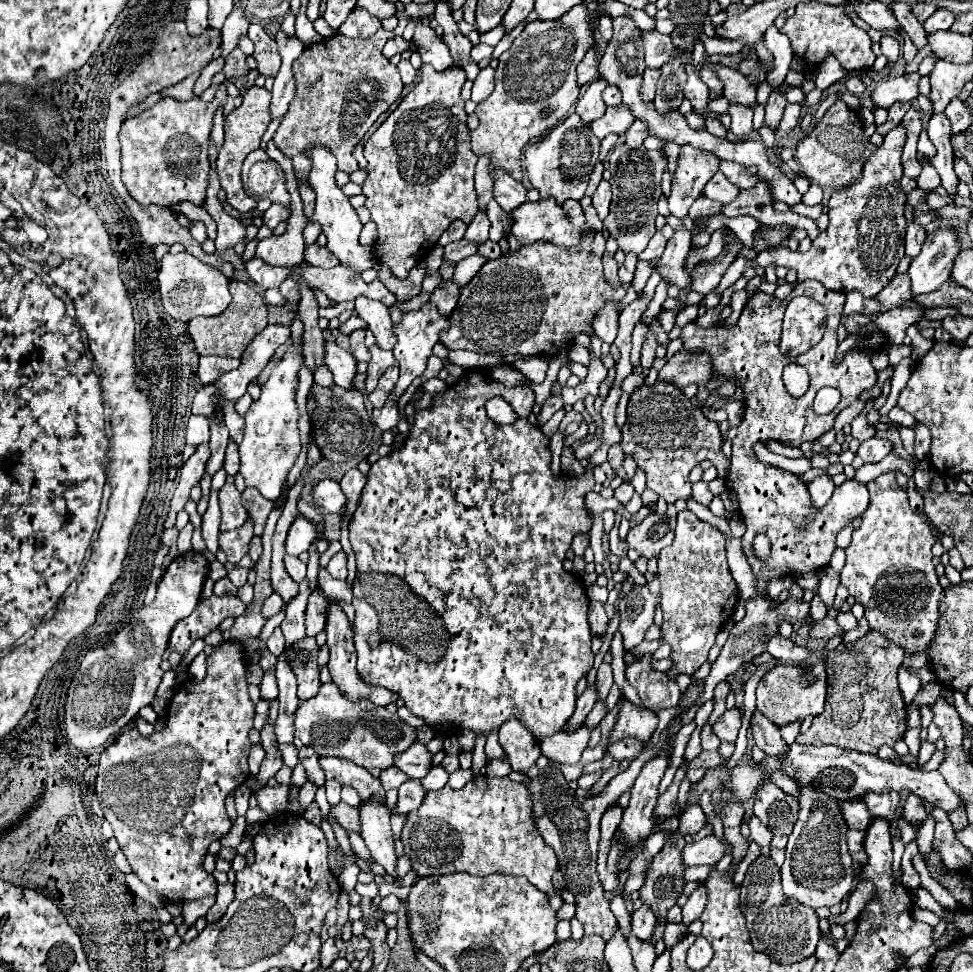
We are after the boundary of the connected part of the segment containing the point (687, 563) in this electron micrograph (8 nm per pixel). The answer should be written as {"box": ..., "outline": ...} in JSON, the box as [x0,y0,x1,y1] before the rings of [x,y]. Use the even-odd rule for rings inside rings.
{"box":[657,511,738,677],"outline":[[[680,511],[676,523],[676,537],[670,547],[664,547],[657,558],[660,581],[660,605],[664,611],[662,637],[672,647],[674,667],[670,677],[678,673],[696,673],[708,659],[714,637],[724,619],[728,619],[738,601],[738,589],[730,575],[726,561],[726,539],[720,529],[698,519],[692,511]]]}

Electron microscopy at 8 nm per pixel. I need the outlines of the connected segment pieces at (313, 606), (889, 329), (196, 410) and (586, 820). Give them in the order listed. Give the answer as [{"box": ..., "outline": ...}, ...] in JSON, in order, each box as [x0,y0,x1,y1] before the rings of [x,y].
[{"box":[306,589,326,637],"outline":[[[316,589],[308,597],[306,605],[306,635],[316,637],[316,633],[324,629],[324,623],[326,623],[326,595],[320,589]]]},{"box":[874,309,922,345],"outline":[[[890,309],[886,313],[880,313],[874,321],[874,325],[884,331],[884,335],[896,343],[902,345],[904,333],[908,329],[908,325],[916,325],[922,319],[922,309]]]},{"box":[192,385,212,417],"outline":[[[206,385],[206,387],[202,387],[198,393],[196,393],[196,397],[194,397],[194,403],[192,403],[192,413],[194,415],[206,415],[206,417],[210,417],[212,415],[212,385]]]},{"box":[526,731,668,941],"outline":[[[662,731],[658,745],[654,749],[640,753],[630,763],[630,767],[626,771],[620,771],[606,785],[606,789],[596,797],[588,799],[588,797],[582,797],[580,793],[576,793],[574,789],[570,789],[560,771],[550,771],[550,773],[538,775],[538,777],[530,779],[530,783],[526,783],[530,793],[532,793],[532,803],[540,803],[544,807],[542,813],[536,815],[538,831],[544,837],[544,841],[554,849],[556,857],[558,857],[558,867],[560,867],[560,871],[564,871],[564,877],[568,881],[568,889],[574,893],[574,899],[576,899],[576,903],[574,903],[576,905],[576,919],[584,925],[584,933],[588,933],[588,935],[602,935],[608,941],[612,937],[612,933],[616,933],[616,929],[618,929],[618,921],[616,921],[614,913],[610,911],[606,891],[604,891],[604,887],[598,879],[598,871],[596,871],[598,843],[600,843],[600,817],[608,805],[618,801],[618,797],[634,785],[644,763],[650,761],[658,749],[662,749],[662,741],[666,735],[668,733]]]}]

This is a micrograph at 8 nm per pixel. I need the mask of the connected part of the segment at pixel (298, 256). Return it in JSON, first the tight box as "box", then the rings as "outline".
{"box":[256,139,308,267],"outline":[[[272,139],[267,144],[266,153],[281,166],[286,175],[286,187],[291,196],[291,215],[284,235],[280,235],[280,237],[270,235],[270,237],[258,241],[256,257],[260,257],[264,263],[274,265],[274,267],[276,265],[278,267],[294,267],[294,265],[298,265],[302,261],[302,251],[304,251],[302,229],[304,229],[304,225],[308,221],[304,217],[304,207],[298,191],[298,183],[291,159],[280,152]]]}

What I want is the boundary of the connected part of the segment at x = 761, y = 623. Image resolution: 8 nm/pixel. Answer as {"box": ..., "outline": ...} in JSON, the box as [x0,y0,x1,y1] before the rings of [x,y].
{"box":[682,597,810,723],"outline":[[[768,597],[746,599],[746,615],[744,615],[744,619],[732,625],[730,637],[728,637],[728,641],[724,643],[724,647],[722,647],[718,659],[716,659],[714,665],[712,665],[710,675],[708,675],[706,681],[704,681],[704,693],[700,695],[698,705],[694,705],[688,713],[684,713],[682,723],[690,723],[690,721],[694,719],[696,709],[698,709],[704,701],[708,701],[708,699],[714,697],[714,687],[716,687],[722,679],[726,679],[730,673],[736,673],[740,667],[744,667],[746,663],[754,661],[754,657],[758,657],[760,653],[766,651],[768,637],[772,637],[772,633],[778,633],[778,625],[780,625],[782,621],[788,621],[790,625],[796,625],[798,621],[808,619],[808,617],[810,617],[810,603],[806,603],[806,601],[802,601],[802,599],[788,597],[788,599],[786,599],[784,603],[780,603],[780,605],[776,605],[776,603],[774,603],[772,599],[768,599]]]}

